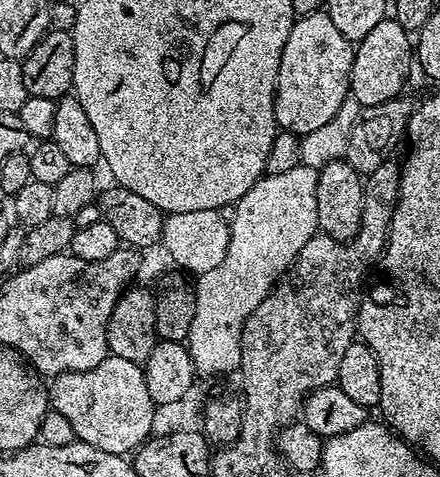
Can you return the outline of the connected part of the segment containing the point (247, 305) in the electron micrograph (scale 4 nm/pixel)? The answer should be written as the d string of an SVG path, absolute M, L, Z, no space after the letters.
M300 163L283 174L263 175L242 198L236 201L234 211L230 216L230 246L226 250L226 258L214 266L214 270L199 273L195 281L196 305L194 306L194 322L190 322L190 334L186 347L193 360L195 375L224 376L227 372L235 373L240 367L242 350L240 349L240 335L242 326L254 310L258 310L258 302L266 298L272 291L277 280L287 272L288 267L298 258L298 250L310 242L310 238L317 235L318 229L318 190L319 171Z

